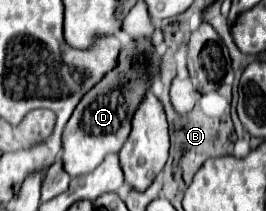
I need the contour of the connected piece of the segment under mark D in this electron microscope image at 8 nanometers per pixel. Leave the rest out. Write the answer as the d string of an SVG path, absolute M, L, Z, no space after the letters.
M150 38L126 42L120 50L116 68L112 68L112 72L106 72L106 76L102 76L102 80L82 96L62 136L62 162L64 170L70 176L88 174L96 166L100 166L100 162L108 154L120 152L132 130L132 116L136 114L136 106L140 106L140 100L144 100L146 92L150 90L152 78L160 72L154 50L156 48Z

